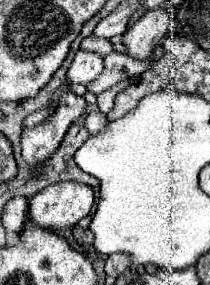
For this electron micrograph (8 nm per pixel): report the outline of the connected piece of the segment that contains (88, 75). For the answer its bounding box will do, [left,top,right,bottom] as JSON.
[68,50,104,84]

